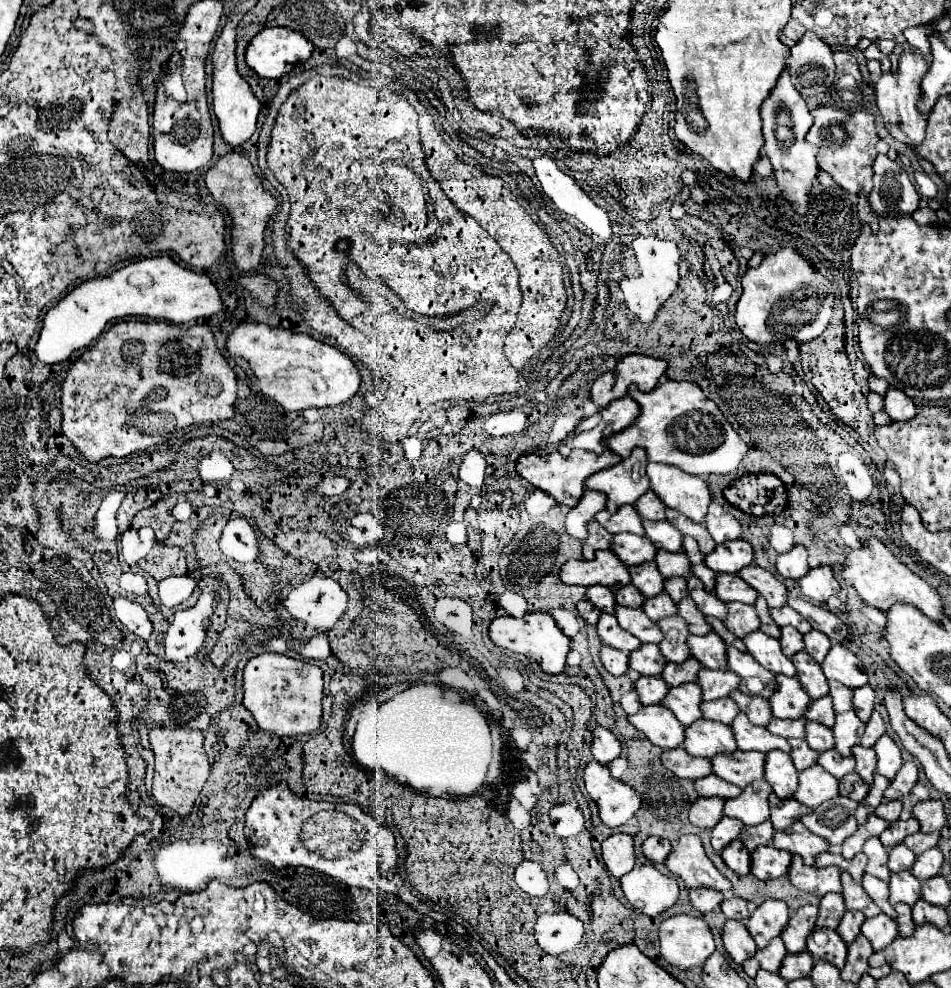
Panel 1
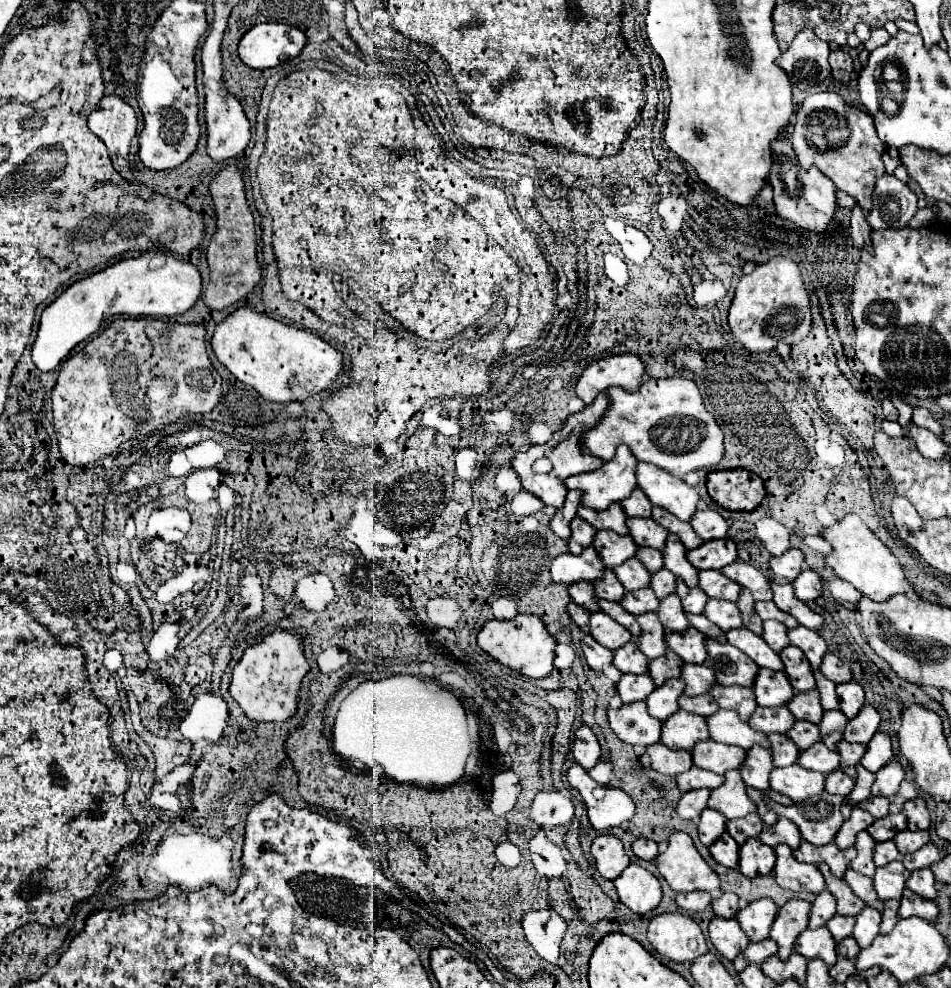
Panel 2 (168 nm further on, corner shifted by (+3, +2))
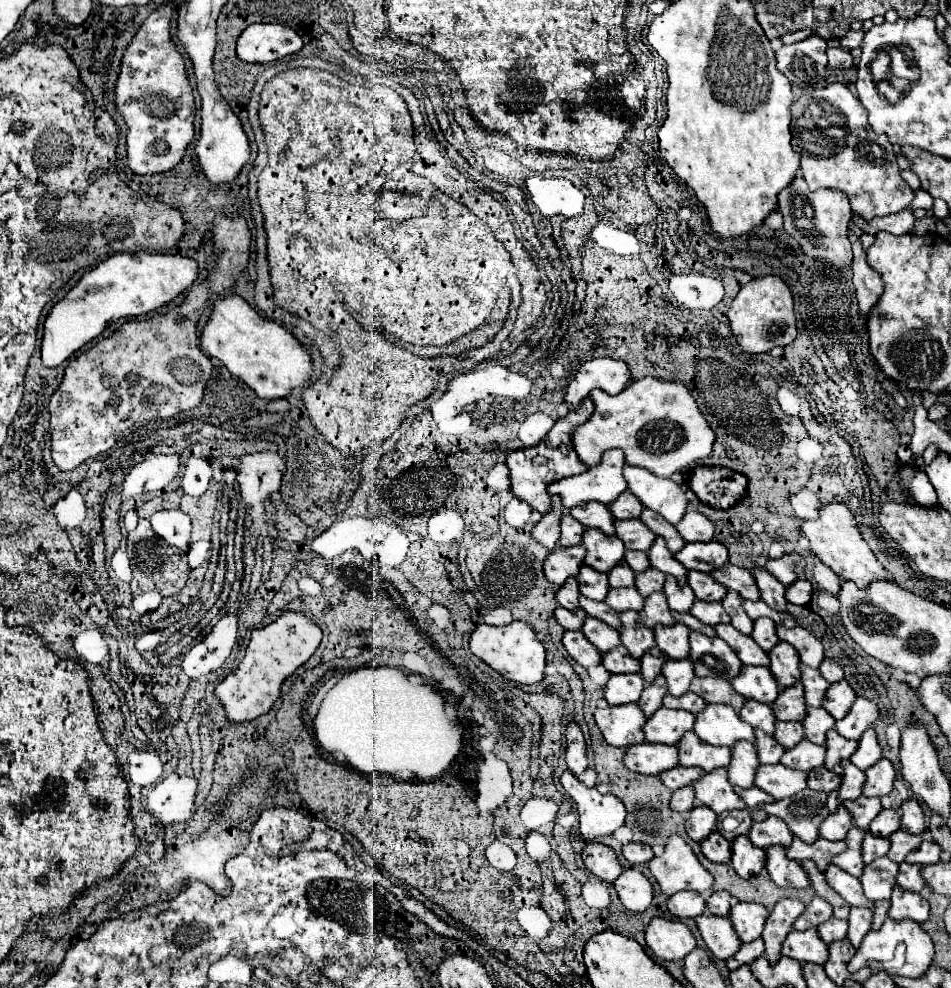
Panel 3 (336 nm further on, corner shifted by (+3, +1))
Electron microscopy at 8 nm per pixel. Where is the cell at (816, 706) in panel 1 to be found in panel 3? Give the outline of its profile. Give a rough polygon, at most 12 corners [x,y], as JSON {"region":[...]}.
{"region":[[796,682],[770,704],[776,720],[804,718],[804,688]]}

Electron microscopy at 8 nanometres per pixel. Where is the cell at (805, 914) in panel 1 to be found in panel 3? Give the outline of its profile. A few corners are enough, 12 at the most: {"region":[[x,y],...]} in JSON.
{"region":[[780,900],[762,932],[766,958],[776,964],[782,942],[802,912],[800,900]]}

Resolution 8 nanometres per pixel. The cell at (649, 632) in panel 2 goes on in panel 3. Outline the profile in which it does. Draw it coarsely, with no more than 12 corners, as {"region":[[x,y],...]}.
{"region":[[620,612],[620,640],[640,658],[656,646],[652,628],[636,624],[638,612]]}

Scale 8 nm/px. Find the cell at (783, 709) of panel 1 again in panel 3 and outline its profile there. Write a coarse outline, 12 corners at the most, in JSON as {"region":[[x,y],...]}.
{"region":[[744,666],[730,684],[744,698],[772,704],[780,692],[764,666]]}

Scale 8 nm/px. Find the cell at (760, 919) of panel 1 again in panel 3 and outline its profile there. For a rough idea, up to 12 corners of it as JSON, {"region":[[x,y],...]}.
{"region":[[754,902],[730,908],[730,922],[742,942],[760,938],[766,908]]}

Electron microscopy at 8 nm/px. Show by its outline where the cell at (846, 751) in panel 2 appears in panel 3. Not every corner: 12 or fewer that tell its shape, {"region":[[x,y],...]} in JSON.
{"region":[[826,732],[824,766],[840,776],[840,760],[856,752],[858,742]]}

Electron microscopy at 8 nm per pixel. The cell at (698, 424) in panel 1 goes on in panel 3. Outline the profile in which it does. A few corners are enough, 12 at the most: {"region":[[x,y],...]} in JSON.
{"region":[[682,382],[592,390],[572,434],[586,466],[620,448],[656,476],[712,452],[714,432]]}

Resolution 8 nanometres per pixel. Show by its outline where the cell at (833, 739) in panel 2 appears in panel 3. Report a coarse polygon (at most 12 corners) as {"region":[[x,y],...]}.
{"region":[[808,708],[800,722],[804,738],[824,744],[836,720],[824,708]]}

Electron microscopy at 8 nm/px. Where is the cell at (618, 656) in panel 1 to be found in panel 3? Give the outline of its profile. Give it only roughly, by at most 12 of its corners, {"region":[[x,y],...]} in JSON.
{"region":[[566,630],[564,650],[584,668],[598,666],[598,654],[580,630]]}

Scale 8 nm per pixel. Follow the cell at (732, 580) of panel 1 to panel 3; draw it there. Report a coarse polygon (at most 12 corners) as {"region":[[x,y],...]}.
{"region":[[688,570],[688,586],[704,602],[720,602],[728,592],[710,574]]}

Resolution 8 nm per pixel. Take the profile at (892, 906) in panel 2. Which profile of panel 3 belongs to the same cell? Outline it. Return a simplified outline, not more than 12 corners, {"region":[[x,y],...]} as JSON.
{"region":[[888,900],[874,902],[872,930],[888,916]]}

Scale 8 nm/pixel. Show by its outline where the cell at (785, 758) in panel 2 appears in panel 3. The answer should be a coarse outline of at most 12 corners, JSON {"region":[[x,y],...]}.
{"region":[[754,730],[760,764],[780,762],[786,748],[766,732]]}

